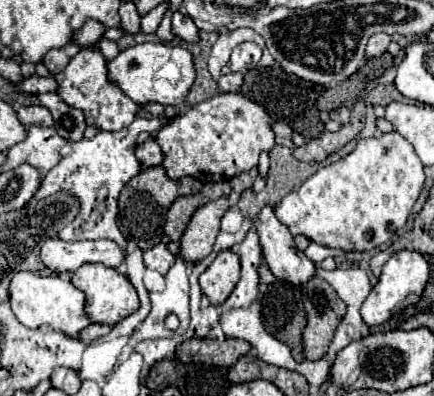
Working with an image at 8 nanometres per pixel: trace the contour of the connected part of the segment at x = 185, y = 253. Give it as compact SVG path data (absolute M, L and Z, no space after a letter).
M252 168L250 172L242 172L240 176L234 176L230 180L230 184L232 184L230 196L224 196L224 198L218 198L214 202L208 202L206 206L200 206L192 214L192 218L190 218L186 230L184 230L182 238L180 238L180 254L178 256L184 262L198 264L200 260L204 260L212 252L216 234L220 230L222 214L232 204L238 202L240 192L250 188L256 176L258 176L258 168Z

